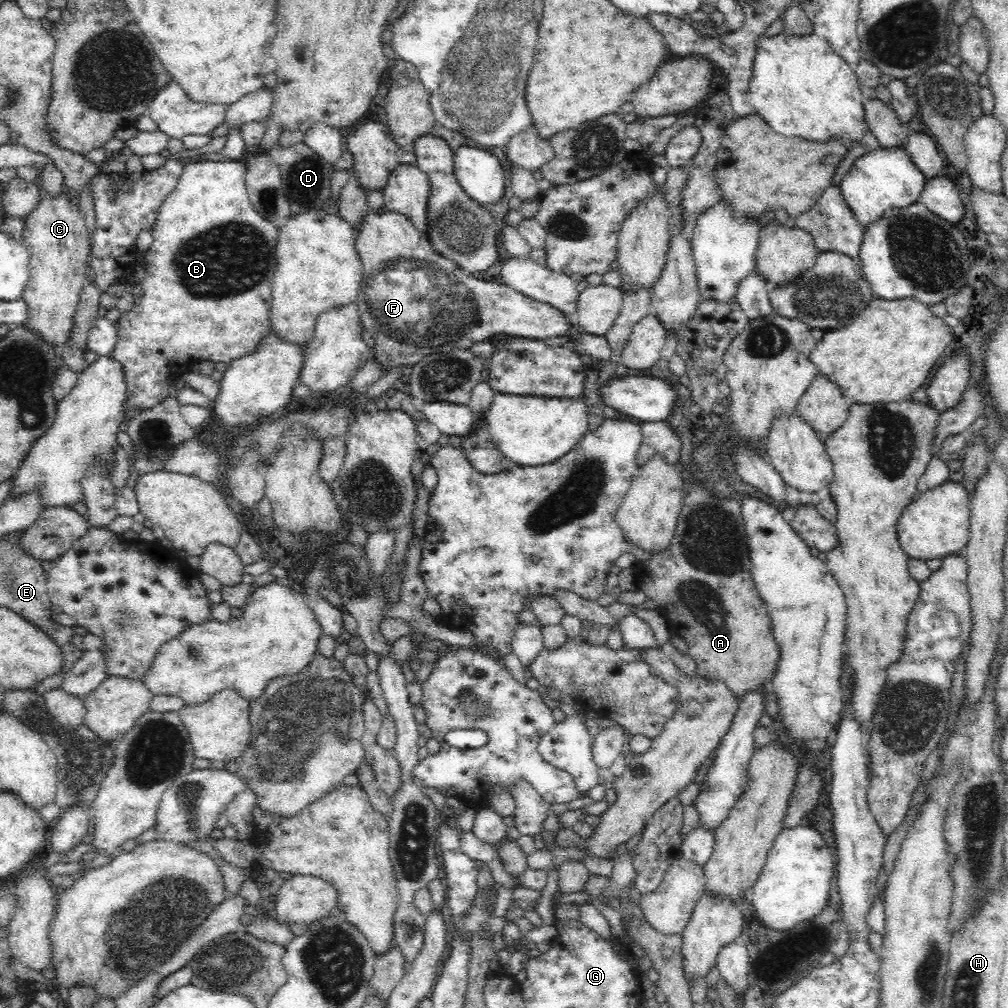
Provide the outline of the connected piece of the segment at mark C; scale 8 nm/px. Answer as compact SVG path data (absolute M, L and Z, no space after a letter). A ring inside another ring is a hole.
M42 191L41 198L36 208L25 218L23 243L29 252L30 276L24 287L21 299L28 308L28 319L24 319L23 328L30 329L31 332L39 334L44 342L49 342L55 346L57 354L60 347L64 347L71 338L76 327L76 308L78 308L82 287L86 284L86 260L88 256L88 236L84 228L82 214L78 212L76 206L68 204L68 196L52 195Z

